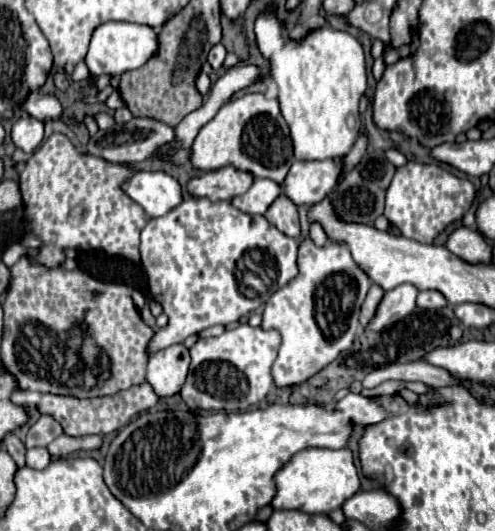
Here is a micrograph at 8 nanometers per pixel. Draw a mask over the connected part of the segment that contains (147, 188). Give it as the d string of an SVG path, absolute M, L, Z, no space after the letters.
M135 171L121 189L139 203L149 217L161 217L181 203L179 183L163 171Z

